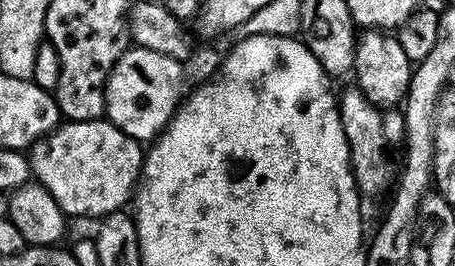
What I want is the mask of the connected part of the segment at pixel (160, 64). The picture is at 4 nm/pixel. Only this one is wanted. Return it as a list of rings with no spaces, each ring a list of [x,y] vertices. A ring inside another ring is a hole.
[[[143,46],[127,48],[110,69],[106,81],[105,117],[130,138],[143,144],[153,142],[170,123],[170,117],[184,97],[182,70],[183,63],[172,60],[172,56],[152,52]]]

